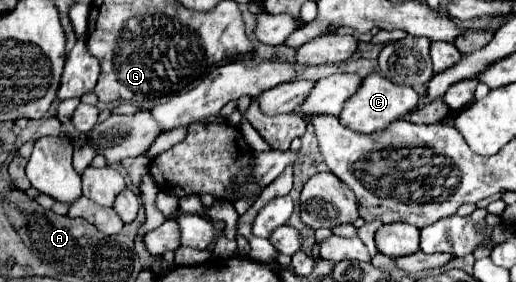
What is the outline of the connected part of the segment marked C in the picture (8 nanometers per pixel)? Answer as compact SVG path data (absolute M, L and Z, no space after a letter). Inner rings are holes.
M371 73L363 79L359 91L355 97L351 97L345 105L343 111L339 115L341 125L353 129L355 133L363 133L363 135L373 135L379 133L383 129L387 129L393 121L397 119L405 119L419 103L419 95L413 87L403 87L403 85L395 85L389 79L385 79L383 75Z

